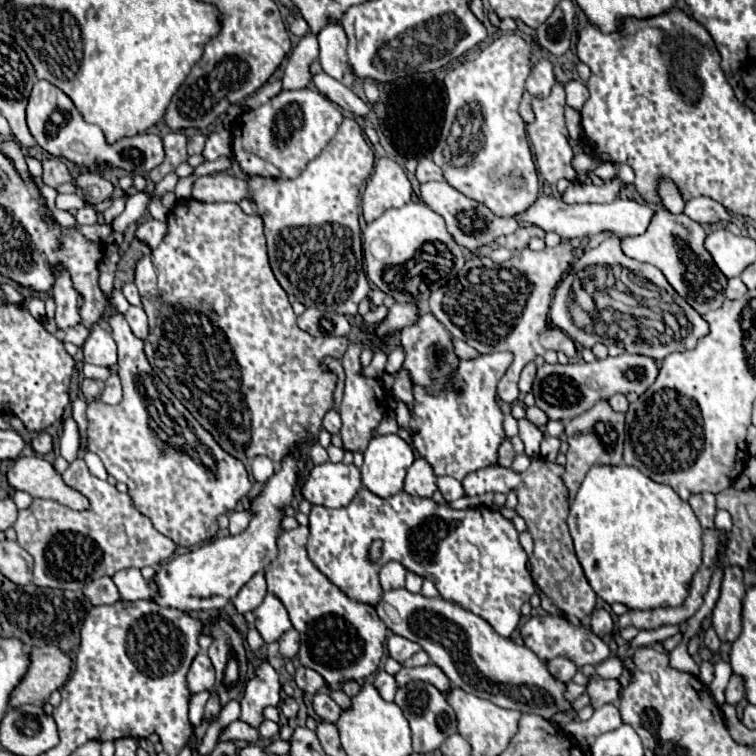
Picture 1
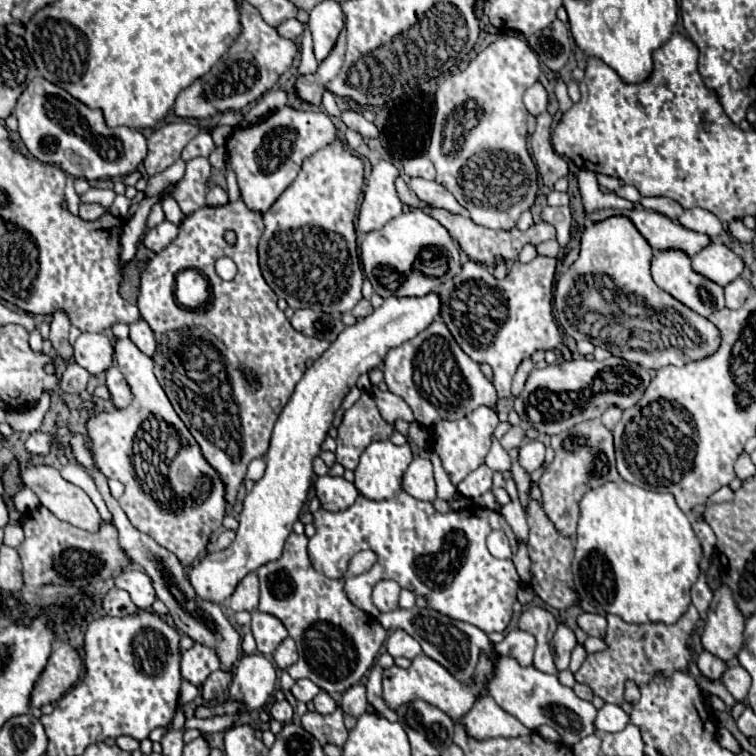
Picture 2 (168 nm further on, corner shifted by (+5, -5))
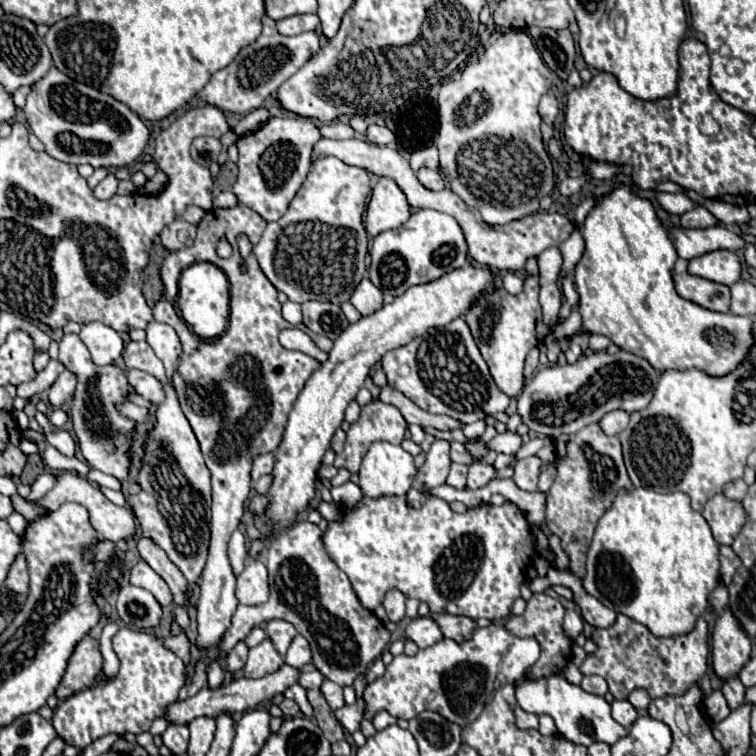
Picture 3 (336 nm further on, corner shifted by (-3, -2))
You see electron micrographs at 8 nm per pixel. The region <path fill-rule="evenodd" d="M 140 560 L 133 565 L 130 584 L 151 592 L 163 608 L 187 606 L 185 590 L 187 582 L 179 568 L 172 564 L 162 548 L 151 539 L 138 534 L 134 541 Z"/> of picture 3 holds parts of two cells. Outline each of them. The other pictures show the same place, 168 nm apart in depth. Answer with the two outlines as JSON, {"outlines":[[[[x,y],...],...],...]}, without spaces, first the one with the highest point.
{"outlines":[[[[138,534],[134,541],[136,550],[140,555],[140,559],[145,560],[155,572],[159,574],[169,585],[169,589],[173,594],[174,606],[187,606],[185,590],[187,589],[187,582],[184,580],[183,574],[179,568],[172,564],[171,560],[167,558],[162,548],[156,547],[151,539],[145,538],[142,534]]],[[[140,559],[133,565],[130,573],[130,584],[151,592],[161,607],[174,606],[173,594],[169,585],[145,560]]]]}

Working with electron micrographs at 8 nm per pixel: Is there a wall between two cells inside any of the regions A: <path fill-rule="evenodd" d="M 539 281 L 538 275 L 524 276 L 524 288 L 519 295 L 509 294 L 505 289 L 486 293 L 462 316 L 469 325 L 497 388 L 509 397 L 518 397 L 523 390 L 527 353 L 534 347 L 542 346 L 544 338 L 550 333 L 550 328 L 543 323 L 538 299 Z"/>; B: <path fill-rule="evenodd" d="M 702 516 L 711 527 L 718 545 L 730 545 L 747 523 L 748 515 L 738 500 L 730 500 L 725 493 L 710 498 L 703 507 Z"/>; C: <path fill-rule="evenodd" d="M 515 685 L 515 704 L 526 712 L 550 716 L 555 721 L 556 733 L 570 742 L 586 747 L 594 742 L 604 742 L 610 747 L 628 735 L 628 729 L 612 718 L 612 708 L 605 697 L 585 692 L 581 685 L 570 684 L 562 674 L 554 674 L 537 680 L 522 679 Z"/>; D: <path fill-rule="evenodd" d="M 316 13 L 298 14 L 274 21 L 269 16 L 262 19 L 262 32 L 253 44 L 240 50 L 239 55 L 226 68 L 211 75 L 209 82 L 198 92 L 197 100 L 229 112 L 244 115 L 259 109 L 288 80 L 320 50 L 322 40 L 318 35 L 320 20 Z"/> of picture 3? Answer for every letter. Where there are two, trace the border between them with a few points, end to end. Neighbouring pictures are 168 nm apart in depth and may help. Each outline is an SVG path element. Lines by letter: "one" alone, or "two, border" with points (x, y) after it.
A: one
B: one
C: one
D: two, border (275, 21), (275, 28), (283, 35), (294, 35), (309, 29), (318, 30)

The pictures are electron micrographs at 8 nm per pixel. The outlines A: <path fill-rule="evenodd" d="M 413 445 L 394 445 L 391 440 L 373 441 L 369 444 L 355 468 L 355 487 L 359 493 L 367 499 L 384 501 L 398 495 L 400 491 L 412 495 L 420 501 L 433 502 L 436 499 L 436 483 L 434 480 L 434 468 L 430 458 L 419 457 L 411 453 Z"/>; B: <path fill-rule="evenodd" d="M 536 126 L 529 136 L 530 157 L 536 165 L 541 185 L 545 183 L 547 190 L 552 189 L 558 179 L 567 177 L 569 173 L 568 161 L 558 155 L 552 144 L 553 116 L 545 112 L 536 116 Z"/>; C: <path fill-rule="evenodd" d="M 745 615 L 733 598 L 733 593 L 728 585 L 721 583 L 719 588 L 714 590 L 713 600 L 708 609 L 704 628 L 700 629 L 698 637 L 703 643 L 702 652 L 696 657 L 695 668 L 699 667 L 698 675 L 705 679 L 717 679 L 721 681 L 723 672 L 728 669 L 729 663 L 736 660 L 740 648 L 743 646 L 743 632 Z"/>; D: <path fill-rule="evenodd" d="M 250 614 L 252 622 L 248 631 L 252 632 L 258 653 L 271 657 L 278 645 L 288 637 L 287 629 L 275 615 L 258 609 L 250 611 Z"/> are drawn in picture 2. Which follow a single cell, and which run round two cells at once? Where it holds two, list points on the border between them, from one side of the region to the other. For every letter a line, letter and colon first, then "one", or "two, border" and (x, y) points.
A: two, border (415, 454), (401, 477), (402, 489)
B: one
C: two, border (703, 650), (709, 650), (728, 664)
D: one

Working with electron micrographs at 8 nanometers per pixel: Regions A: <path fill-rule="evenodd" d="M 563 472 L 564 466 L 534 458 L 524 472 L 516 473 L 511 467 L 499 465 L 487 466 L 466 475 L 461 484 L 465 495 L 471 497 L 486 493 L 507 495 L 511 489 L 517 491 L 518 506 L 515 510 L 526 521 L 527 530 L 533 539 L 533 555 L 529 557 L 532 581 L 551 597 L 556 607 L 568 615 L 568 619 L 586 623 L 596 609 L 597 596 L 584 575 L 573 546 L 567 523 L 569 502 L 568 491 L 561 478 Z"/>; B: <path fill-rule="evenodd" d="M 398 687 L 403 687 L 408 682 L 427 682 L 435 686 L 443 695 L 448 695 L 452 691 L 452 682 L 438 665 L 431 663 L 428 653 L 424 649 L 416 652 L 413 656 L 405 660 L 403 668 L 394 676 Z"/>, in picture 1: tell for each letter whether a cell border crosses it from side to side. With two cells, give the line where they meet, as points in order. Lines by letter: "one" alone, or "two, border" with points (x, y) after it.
A: one
B: two, border (430, 663), (415, 667), (403, 667)

